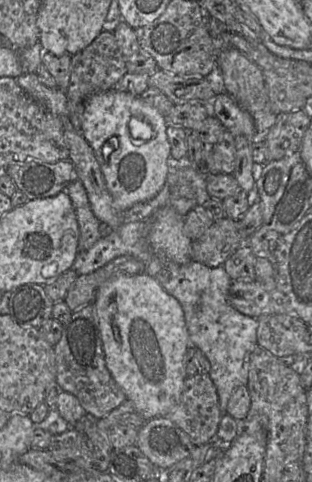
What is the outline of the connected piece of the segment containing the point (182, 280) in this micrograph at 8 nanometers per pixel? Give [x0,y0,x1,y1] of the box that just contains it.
[154,260,258,415]

